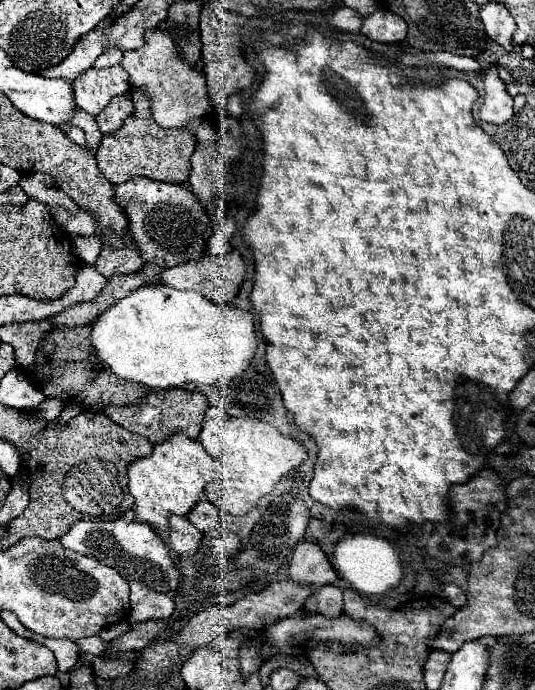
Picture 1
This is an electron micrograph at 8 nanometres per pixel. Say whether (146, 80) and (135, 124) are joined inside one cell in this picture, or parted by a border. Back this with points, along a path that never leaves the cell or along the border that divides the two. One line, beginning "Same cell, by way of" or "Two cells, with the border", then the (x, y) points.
Two cells, with the border (131, 90), (141, 89), (148, 96), (151, 116), (154, 118), (154, 121), (156, 121), (156, 123), (160, 125), (160, 127), (185, 128)

